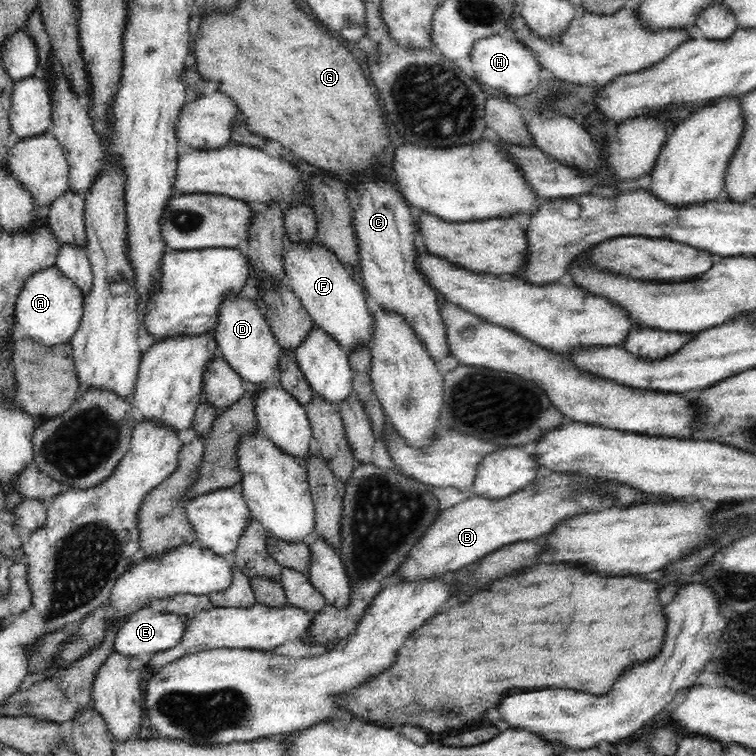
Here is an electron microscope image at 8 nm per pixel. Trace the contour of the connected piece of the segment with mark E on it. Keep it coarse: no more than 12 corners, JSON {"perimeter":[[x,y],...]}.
{"perimeter":[[146,607],[118,627],[113,649],[128,658],[177,646],[188,615]]}

